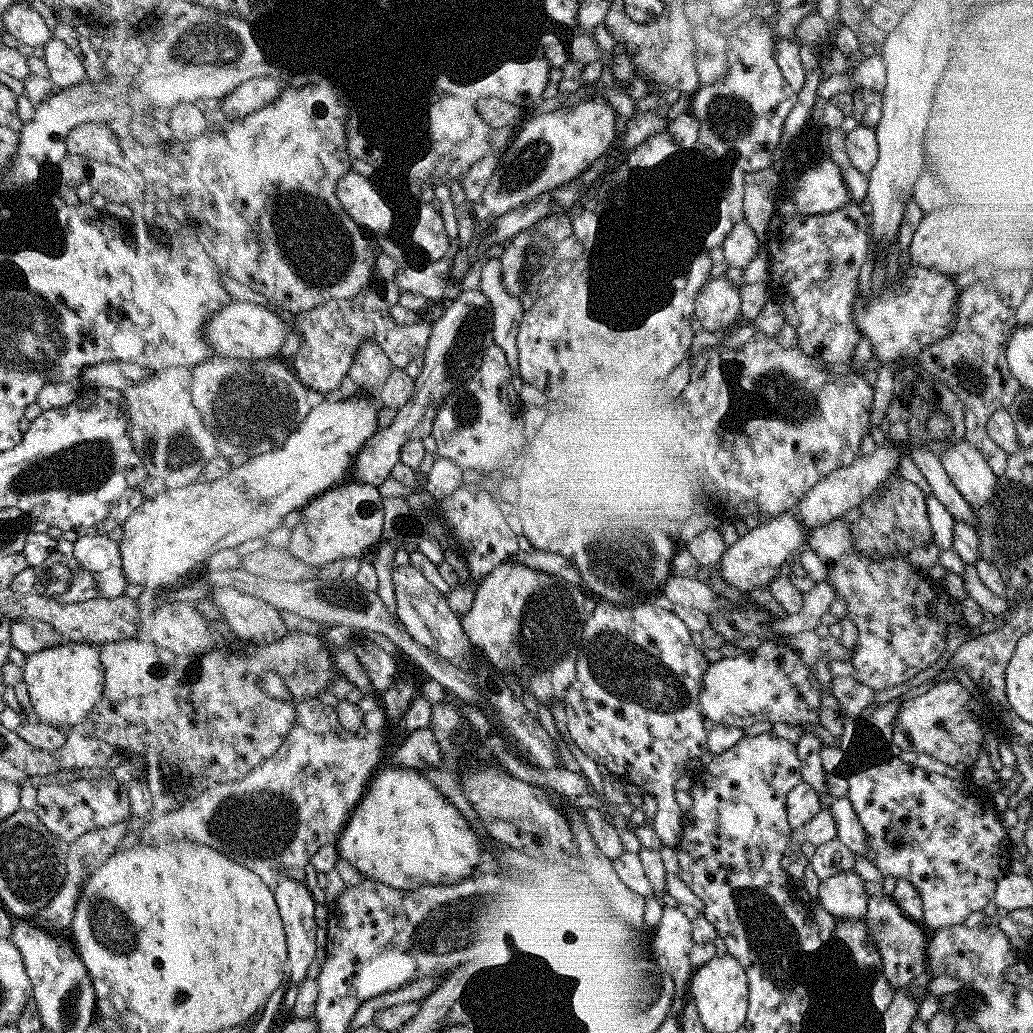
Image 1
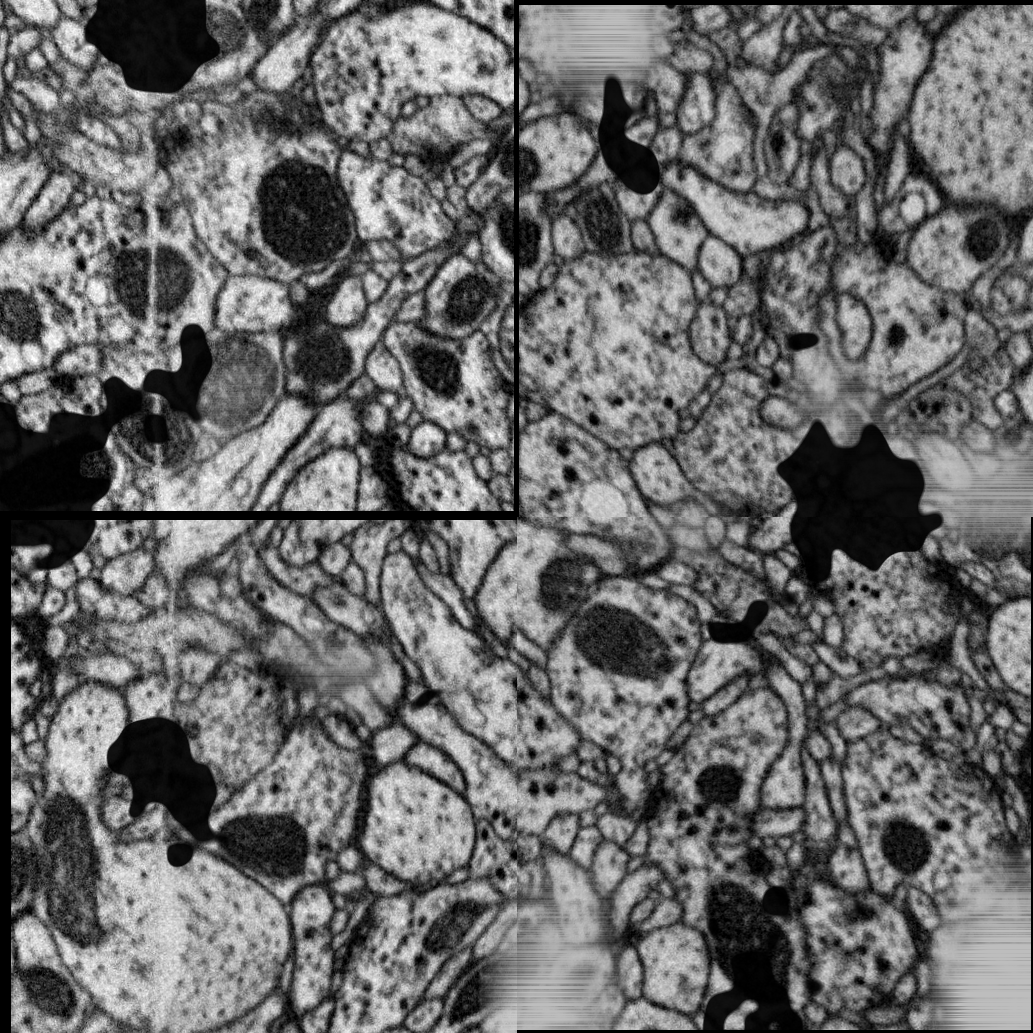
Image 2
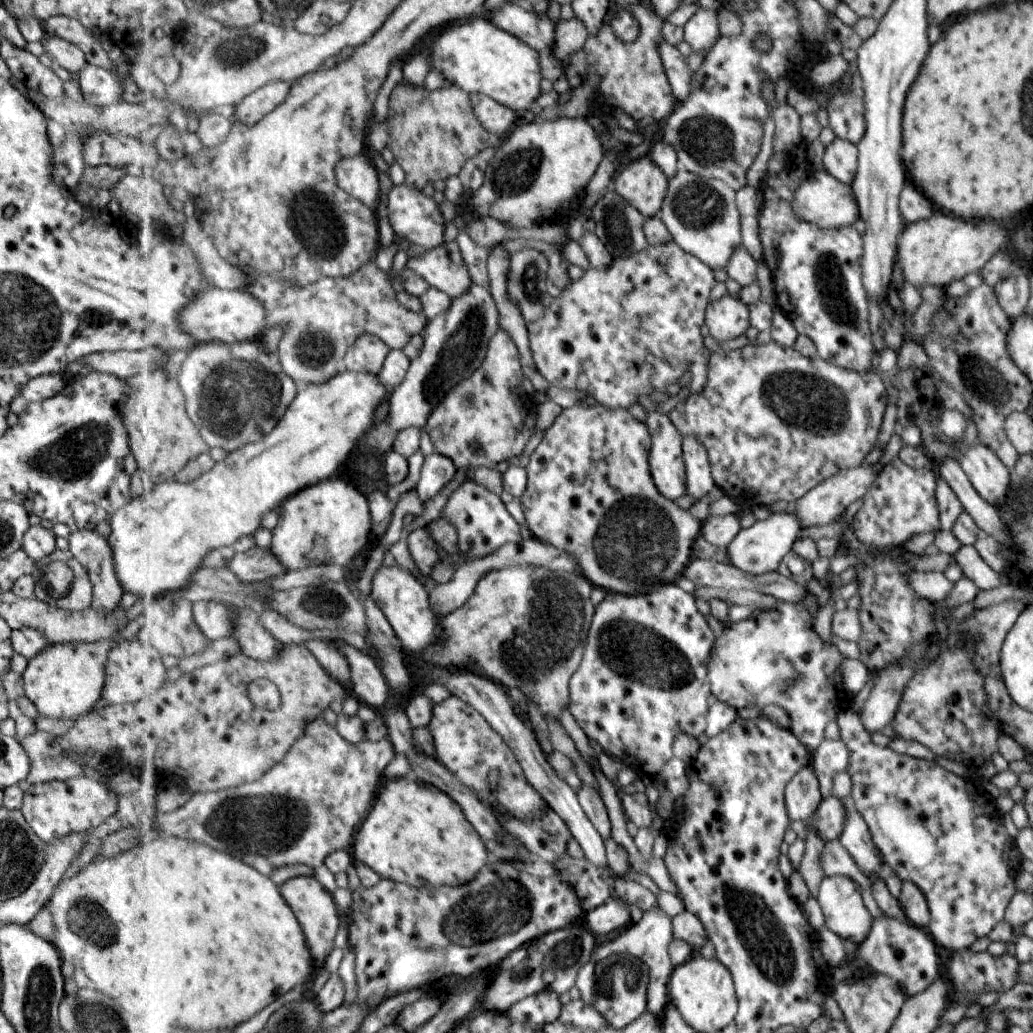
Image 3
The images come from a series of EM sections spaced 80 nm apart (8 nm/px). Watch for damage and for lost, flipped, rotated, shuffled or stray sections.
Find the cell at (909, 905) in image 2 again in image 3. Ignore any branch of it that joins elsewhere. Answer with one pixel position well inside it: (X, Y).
(911, 900)

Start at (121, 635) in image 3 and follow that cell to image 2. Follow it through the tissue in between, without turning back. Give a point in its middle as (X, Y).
(171, 941)

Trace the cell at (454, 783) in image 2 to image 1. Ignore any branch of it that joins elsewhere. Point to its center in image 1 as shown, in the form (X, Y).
(421, 751)

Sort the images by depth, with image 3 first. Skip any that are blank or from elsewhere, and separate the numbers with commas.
3, 1, 2

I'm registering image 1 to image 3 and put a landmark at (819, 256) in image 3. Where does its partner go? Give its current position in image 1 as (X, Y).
(825, 244)

